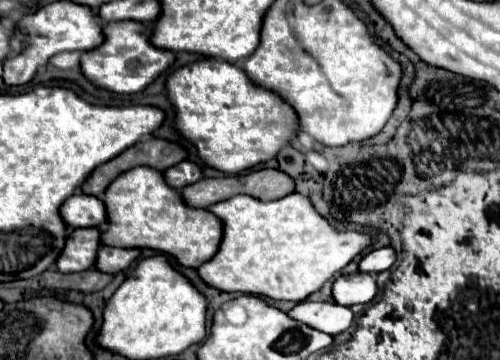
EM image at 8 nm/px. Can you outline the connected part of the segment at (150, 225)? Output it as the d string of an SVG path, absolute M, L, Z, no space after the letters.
M137 166L117 180L103 198L111 226L101 234L101 242L119 248L155 248L173 256L181 266L199 268L219 250L223 222L207 208L191 208L173 186L165 186L161 172L151 166Z

